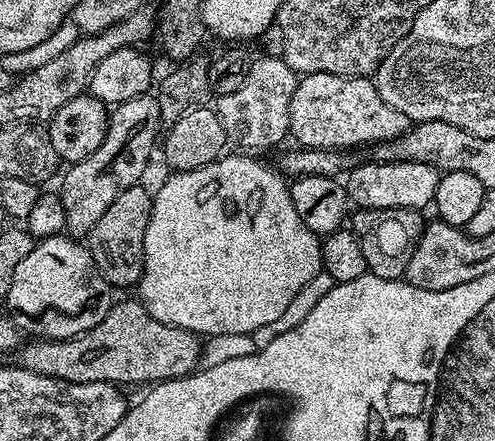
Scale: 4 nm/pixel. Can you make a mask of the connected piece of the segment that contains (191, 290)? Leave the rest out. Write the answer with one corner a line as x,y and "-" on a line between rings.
223,155
217,161
208,163
204,167
196,167
196,171
183,173
171,172
170,178
159,187
158,193
153,194
154,206
152,215
148,219
148,231
144,231
144,271
142,280
136,286
137,296
147,311
160,323
168,323
172,327
187,329
203,338
216,335
240,335
241,333
257,334
257,329
266,329
274,325
290,309
290,304
305,291
306,285
314,281
317,273
323,272
322,243
319,234
308,231
304,227
304,219
296,215
296,207
292,207
292,195
287,178
277,168
269,169
262,161
257,161
254,155
238,155
229,157

